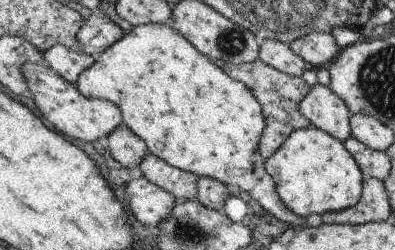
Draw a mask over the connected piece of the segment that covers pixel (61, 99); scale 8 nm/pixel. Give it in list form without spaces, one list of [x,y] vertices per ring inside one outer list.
[[[45,62],[24,63],[21,71],[27,80],[29,95],[33,97],[44,120],[50,122],[60,134],[82,142],[94,142],[123,124],[123,112],[117,104],[106,99],[86,98],[75,84],[68,82]]]

